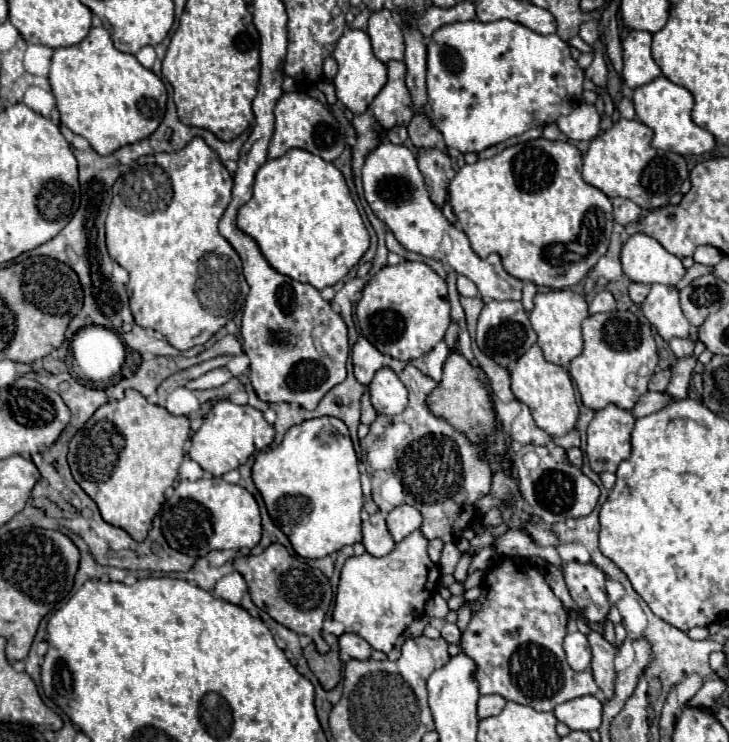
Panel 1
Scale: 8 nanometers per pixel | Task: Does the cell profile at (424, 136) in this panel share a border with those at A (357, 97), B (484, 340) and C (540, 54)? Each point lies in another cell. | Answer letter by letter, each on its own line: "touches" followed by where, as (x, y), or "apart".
A: apart
B: apart
C: touches (437, 129)

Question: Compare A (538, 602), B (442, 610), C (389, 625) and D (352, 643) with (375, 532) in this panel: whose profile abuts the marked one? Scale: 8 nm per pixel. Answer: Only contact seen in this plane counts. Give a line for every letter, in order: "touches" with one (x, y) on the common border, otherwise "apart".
A: apart
B: apart
C: touches (382, 555)
D: apart

